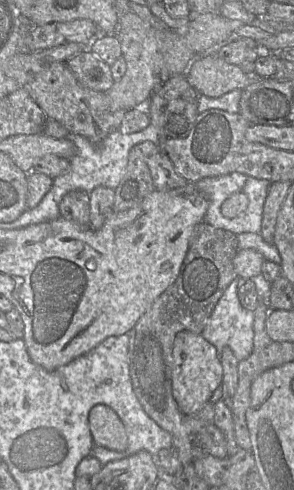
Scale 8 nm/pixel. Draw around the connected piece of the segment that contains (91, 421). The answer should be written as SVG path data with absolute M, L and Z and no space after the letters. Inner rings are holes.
M97 404L88 414L88 424L94 445L109 450L124 451L128 445L125 426L110 407Z

